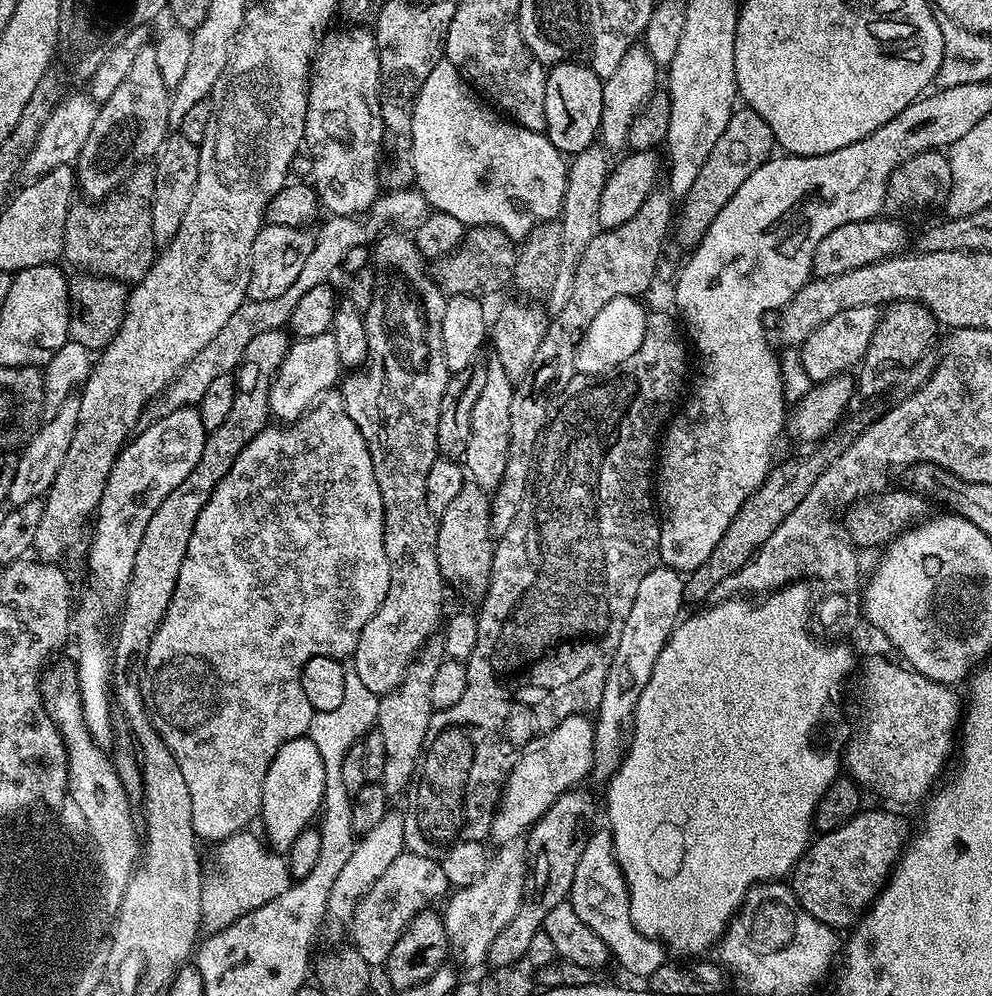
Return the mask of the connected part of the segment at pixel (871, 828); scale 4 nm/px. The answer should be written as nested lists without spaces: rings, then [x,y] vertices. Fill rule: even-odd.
[[[861,810],[846,826],[838,826],[829,832],[819,833],[804,851],[803,858],[790,873],[790,887],[798,902],[807,912],[814,914],[824,924],[837,930],[848,930],[868,911],[876,901],[876,895],[884,889],[900,853],[910,839],[908,820],[896,812],[868,812]]]

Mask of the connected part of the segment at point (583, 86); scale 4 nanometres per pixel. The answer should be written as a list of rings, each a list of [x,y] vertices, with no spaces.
[[[587,63],[551,65],[546,72],[546,126],[544,132],[558,151],[575,154],[593,147],[602,118],[604,81]]]

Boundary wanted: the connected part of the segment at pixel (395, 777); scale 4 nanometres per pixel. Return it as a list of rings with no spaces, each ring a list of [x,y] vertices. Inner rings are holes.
[[[443,639],[429,640],[420,655],[412,661],[397,688],[380,696],[375,731],[382,734],[382,743],[386,745],[386,766],[382,783],[390,798],[400,796],[413,783],[434,711],[430,702],[430,686],[434,682],[434,673],[445,658]]]

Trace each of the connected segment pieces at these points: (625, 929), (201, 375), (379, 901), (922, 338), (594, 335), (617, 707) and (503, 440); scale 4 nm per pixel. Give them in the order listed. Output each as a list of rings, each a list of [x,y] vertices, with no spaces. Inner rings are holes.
[[[608,830],[603,831],[593,831],[591,838],[586,842],[586,850],[582,850],[582,858],[578,862],[577,869],[574,870],[574,885],[571,886],[568,902],[574,906],[574,912],[578,918],[582,918],[582,922],[586,922],[586,926],[590,926],[590,930],[594,930],[594,934],[598,934],[606,942],[613,961],[617,960],[630,975],[647,978],[654,974],[654,970],[659,964],[665,963],[664,952],[666,953],[666,948],[659,940],[652,940],[636,929],[630,916],[628,887],[624,881],[620,863],[616,861],[616,851],[612,845],[612,833]]]
[[[415,186],[392,190],[381,195],[367,214],[357,214],[355,216],[329,215],[327,217],[328,221],[315,233],[314,249],[306,258],[305,265],[302,266],[301,273],[295,278],[293,285],[285,293],[278,295],[277,298],[247,299],[242,306],[238,306],[238,309],[230,314],[229,321],[210,340],[209,345],[204,346],[181,370],[172,383],[160,393],[158,397],[159,415],[165,416],[178,408],[187,408],[193,404],[198,404],[205,396],[208,384],[211,384],[219,376],[231,374],[235,371],[251,339],[256,338],[258,334],[269,332],[271,329],[283,329],[287,325],[295,307],[298,306],[299,299],[307,291],[314,289],[315,286],[327,283],[332,278],[330,276],[336,268],[338,270],[343,265],[347,251],[353,249],[354,246],[371,245],[389,230],[414,230],[423,220],[427,220],[429,215],[428,199]]]
[[[410,850],[401,852],[398,858],[394,858],[394,862],[390,862],[390,866],[386,866],[386,872],[358,902],[350,925],[351,947],[356,948],[362,958],[366,958],[369,966],[383,965],[390,950],[394,950],[394,942],[398,942],[412,919],[419,912],[431,909],[435,900],[443,901],[449,892],[446,870],[442,870],[439,859],[419,857]]]
[[[900,300],[889,305],[882,313],[878,326],[871,336],[870,346],[858,366],[856,388],[870,398],[890,388],[896,388],[910,367],[918,363],[929,351],[938,329],[938,321],[932,311],[913,300]]]
[[[619,296],[606,302],[598,314],[579,333],[574,344],[572,353],[572,366],[582,376],[602,376],[612,371],[638,346],[642,346],[642,334],[646,334],[646,322],[648,321],[649,309],[644,308],[645,301],[634,296]]]
[[[657,566],[642,578],[638,594],[634,594],[634,606],[626,614],[626,626],[622,626],[622,638],[618,638],[618,650],[606,674],[606,686],[602,690],[602,702],[594,713],[594,758],[590,780],[600,786],[607,785],[612,775],[620,769],[626,751],[626,730],[636,719],[636,707],[650,674],[654,674],[654,662],[666,646],[669,636],[681,619],[680,607],[686,604],[685,577],[672,568]]]
[[[489,359],[487,366],[486,383],[482,386],[482,394],[478,394],[478,402],[474,402],[474,411],[470,413],[470,442],[466,442],[462,463],[473,483],[495,490],[502,482],[506,458],[510,458],[510,402],[514,382],[499,360]]]

